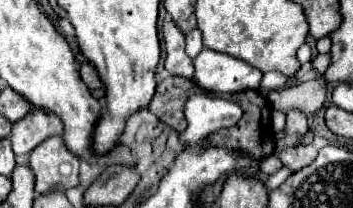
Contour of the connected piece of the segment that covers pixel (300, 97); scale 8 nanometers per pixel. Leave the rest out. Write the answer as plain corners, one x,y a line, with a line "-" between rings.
315,79
307,83
299,83
293,89
277,89
271,91
269,103
277,111
289,111
289,109
301,109
305,115
317,113
325,103
325,81

